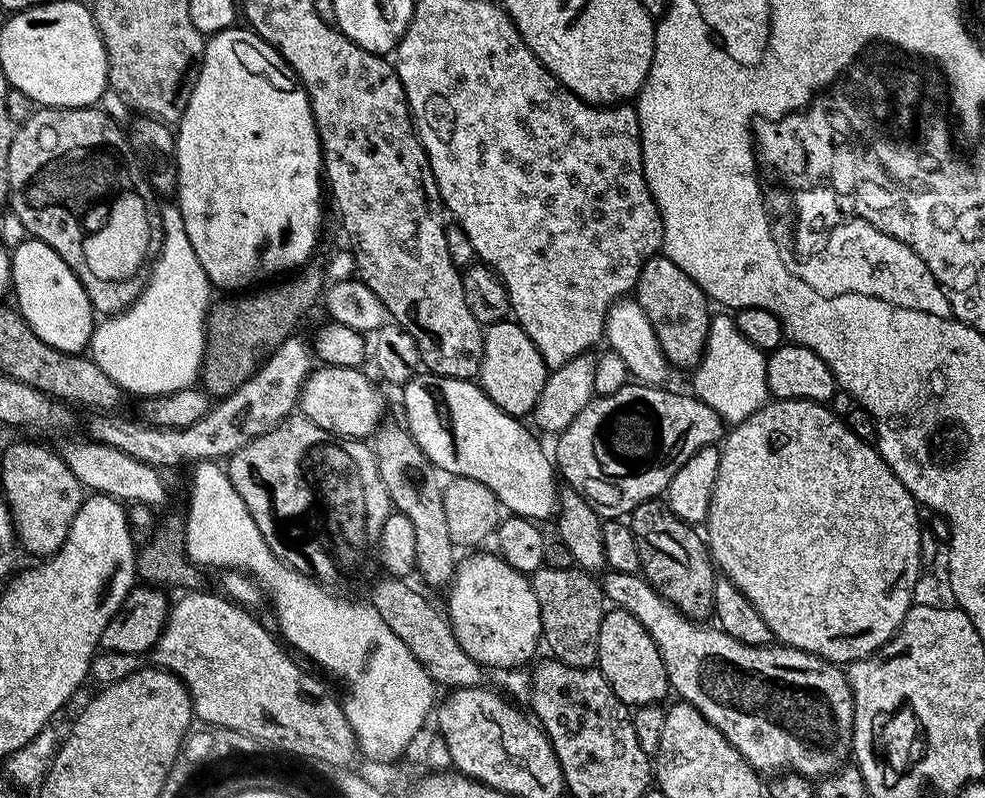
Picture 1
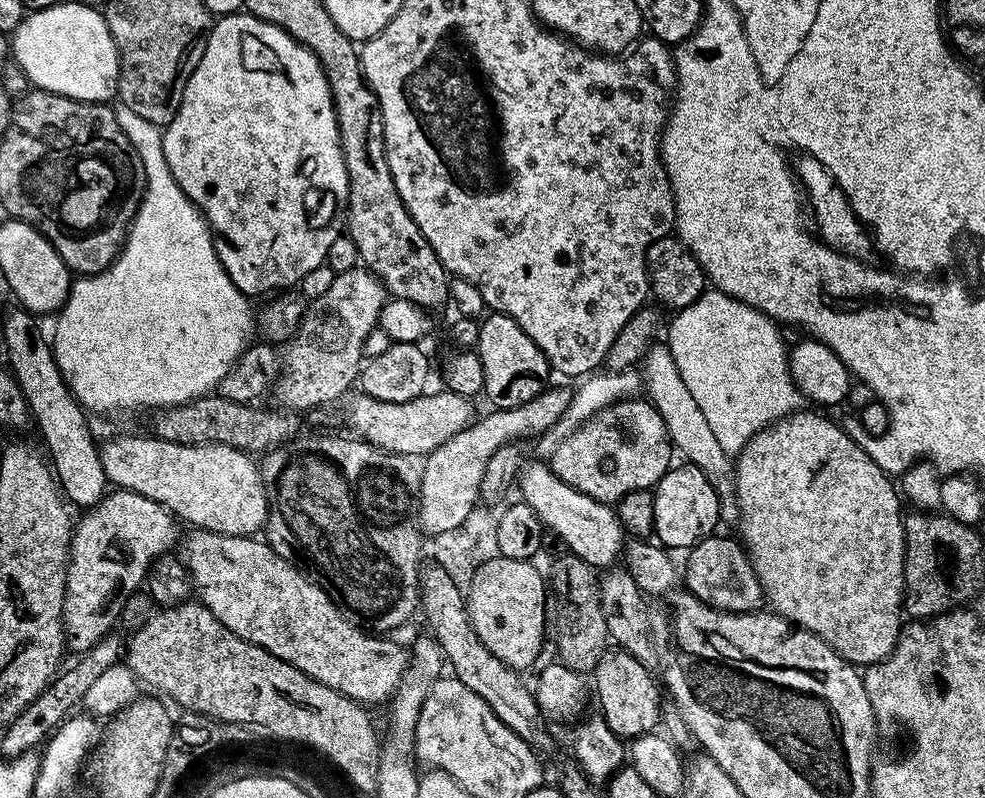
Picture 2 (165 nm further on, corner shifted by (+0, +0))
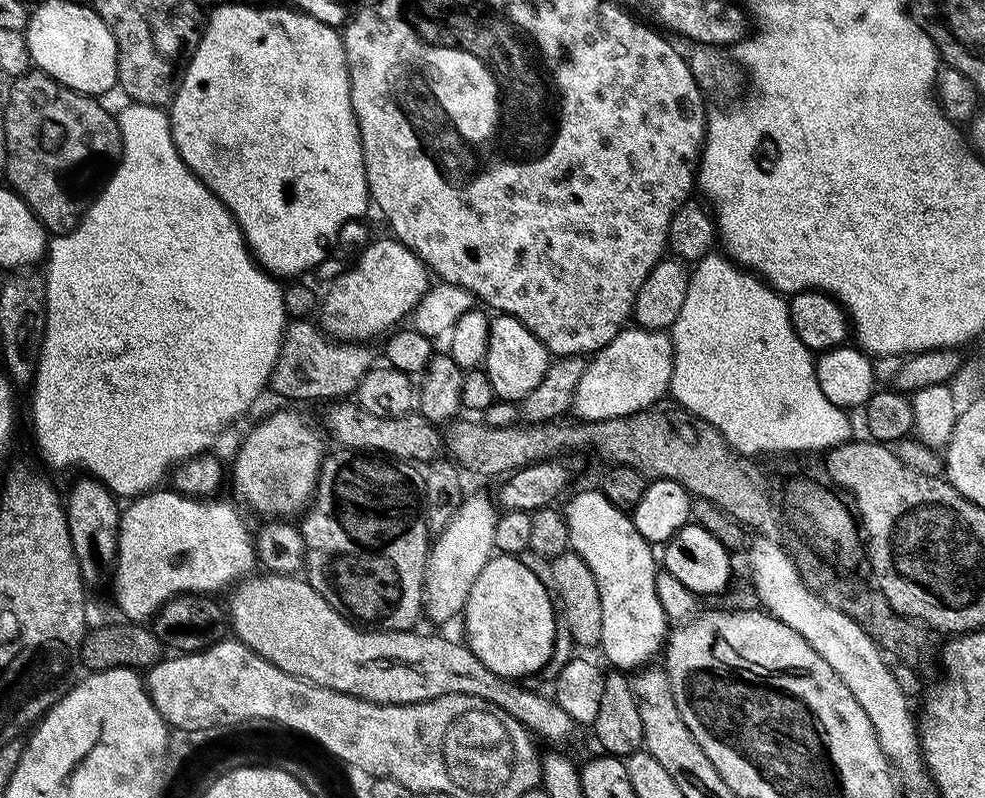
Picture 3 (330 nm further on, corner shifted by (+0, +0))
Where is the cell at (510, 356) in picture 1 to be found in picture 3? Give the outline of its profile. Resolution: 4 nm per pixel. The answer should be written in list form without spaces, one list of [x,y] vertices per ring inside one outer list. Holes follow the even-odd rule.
[[[496,314],[490,320],[490,338],[488,353],[483,367],[490,378],[490,386],[494,386],[494,394],[501,400],[519,402],[523,400],[546,374],[550,363],[548,347],[535,336],[518,318]]]

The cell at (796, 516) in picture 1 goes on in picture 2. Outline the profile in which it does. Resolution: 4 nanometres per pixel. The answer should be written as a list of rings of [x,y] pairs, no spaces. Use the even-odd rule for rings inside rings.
[[[797,410],[790,416],[783,416],[774,424],[763,428],[735,457],[736,470],[736,498],[740,502],[740,518],[738,527],[739,539],[748,553],[748,560],[754,566],[758,578],[764,587],[767,603],[785,620],[813,632],[832,647],[837,654],[853,666],[867,666],[878,664],[896,649],[896,642],[900,639],[902,627],[902,609],[904,606],[904,555],[906,542],[904,541],[905,513],[900,512],[902,496],[897,485],[892,485],[893,477],[880,469],[878,462],[870,458],[864,450],[853,442],[847,431],[840,429],[832,420],[819,416],[816,412]]]

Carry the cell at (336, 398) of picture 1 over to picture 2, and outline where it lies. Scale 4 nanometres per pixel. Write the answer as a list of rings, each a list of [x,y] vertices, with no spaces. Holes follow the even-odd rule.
[[[352,390],[343,397],[344,416],[355,435],[366,444],[392,452],[396,456],[427,458],[442,442],[450,442],[454,434],[466,430],[474,419],[473,401],[462,394],[439,390],[431,396],[425,394],[410,402],[378,402],[370,394]]]

